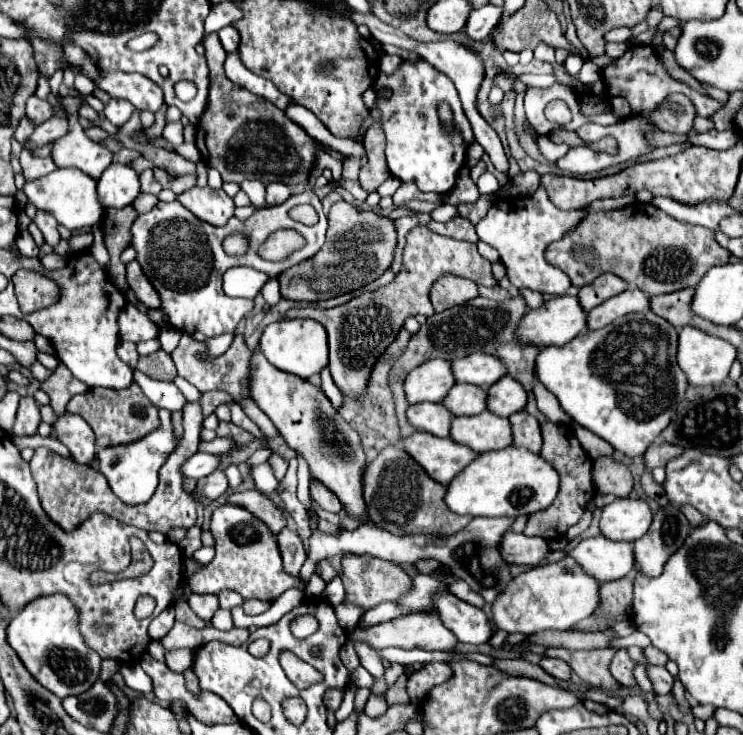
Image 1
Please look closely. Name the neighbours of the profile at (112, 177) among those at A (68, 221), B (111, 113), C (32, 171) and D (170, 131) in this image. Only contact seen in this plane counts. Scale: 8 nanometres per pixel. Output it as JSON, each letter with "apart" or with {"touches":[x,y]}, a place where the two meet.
{"A":{"touches":[96,196]},"B":"apart","C":"apart","D":"apart"}

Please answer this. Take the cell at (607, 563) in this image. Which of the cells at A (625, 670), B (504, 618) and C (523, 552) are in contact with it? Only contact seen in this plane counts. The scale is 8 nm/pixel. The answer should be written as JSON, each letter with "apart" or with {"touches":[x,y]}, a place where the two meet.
{"A":"apart","B":{"touches":[582,569]},"C":"apart"}

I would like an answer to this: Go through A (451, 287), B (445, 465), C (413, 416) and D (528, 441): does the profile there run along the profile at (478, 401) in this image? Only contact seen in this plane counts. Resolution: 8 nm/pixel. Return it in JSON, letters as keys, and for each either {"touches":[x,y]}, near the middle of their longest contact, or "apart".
{"A":"apart","B":"apart","C":{"touches":[447,409]},"D":"apart"}

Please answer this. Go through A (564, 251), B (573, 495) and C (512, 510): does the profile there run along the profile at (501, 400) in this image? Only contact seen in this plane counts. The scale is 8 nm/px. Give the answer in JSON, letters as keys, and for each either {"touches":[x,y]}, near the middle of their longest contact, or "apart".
{"A":"apart","B":{"touches":[526,401]},"C":"apart"}

